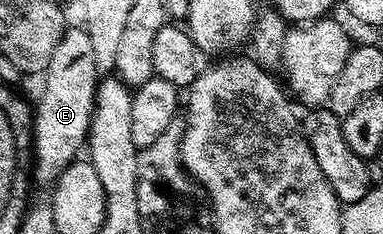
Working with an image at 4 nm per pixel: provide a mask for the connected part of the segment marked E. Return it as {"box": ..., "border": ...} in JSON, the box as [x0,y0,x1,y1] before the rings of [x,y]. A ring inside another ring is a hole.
{"box":[32,25,100,185],"border":[[[77,25],[67,26],[65,33],[60,37],[60,45],[56,45],[56,53],[52,53],[52,61],[48,61],[44,72],[44,78],[46,80],[42,83],[42,96],[38,99],[38,107],[36,103],[36,110],[33,112],[34,117],[34,158],[32,160],[32,179],[36,184],[46,183],[46,185],[52,185],[60,177],[60,173],[64,173],[64,169],[69,163],[75,162],[79,158],[78,150],[85,148],[88,143],[88,136],[90,133],[90,122],[94,116],[94,98],[98,96],[98,85],[100,82],[100,76],[96,69],[96,53],[92,53],[92,40],[88,37],[85,26]]]}

